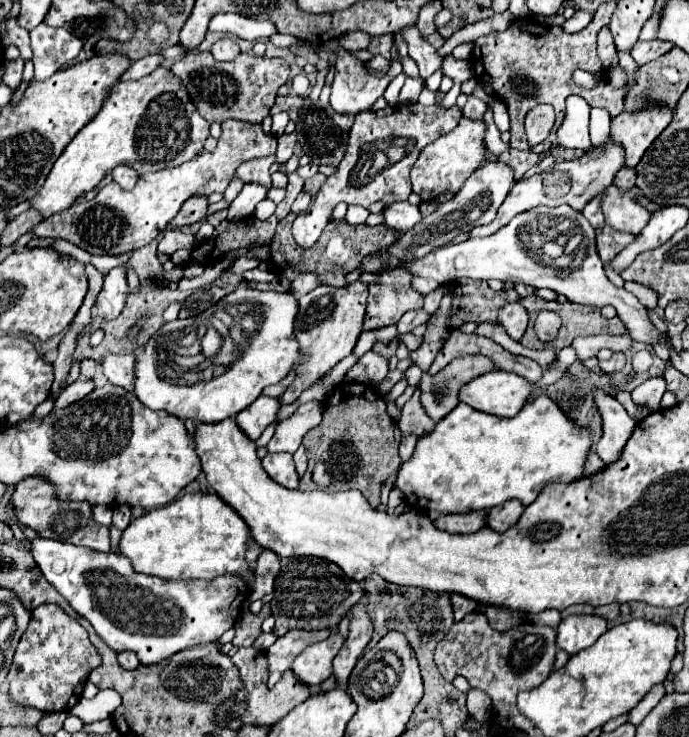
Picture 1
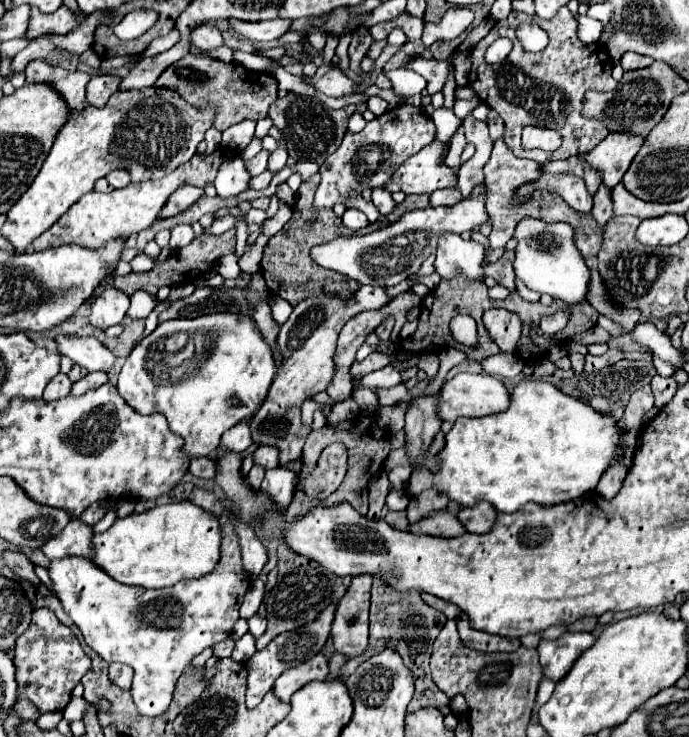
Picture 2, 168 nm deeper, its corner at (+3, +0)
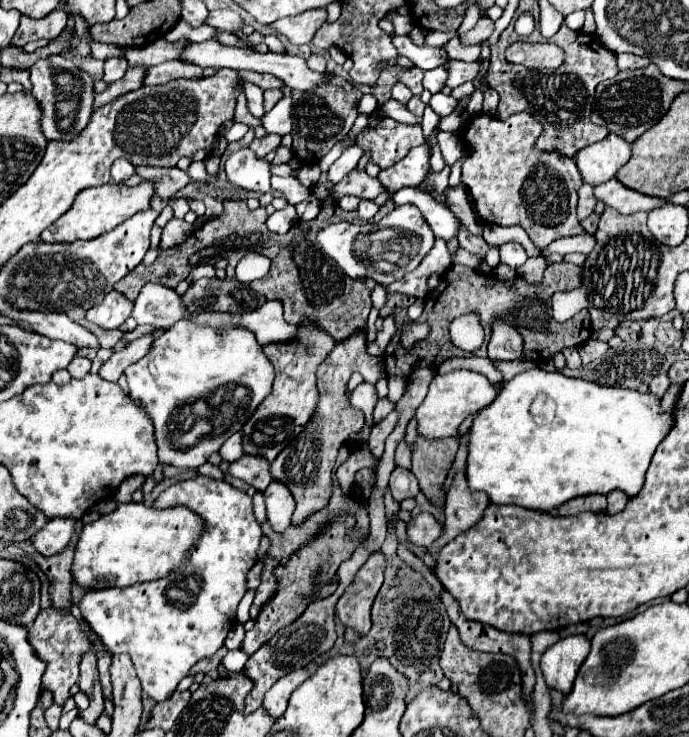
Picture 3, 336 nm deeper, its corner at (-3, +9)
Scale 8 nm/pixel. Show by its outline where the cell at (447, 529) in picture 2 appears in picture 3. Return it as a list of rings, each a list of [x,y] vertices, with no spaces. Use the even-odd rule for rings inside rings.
[[[428,512],[414,516],[408,524],[406,524],[406,536],[412,544],[416,546],[424,546],[428,548],[440,534],[442,534],[442,526],[436,522],[436,518]]]

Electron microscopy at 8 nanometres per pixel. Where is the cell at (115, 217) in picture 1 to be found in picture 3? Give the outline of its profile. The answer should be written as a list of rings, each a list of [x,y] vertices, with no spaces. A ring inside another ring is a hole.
[[[142,182],[134,188],[126,186],[126,184],[102,184],[102,186],[94,186],[94,188],[86,188],[82,190],[72,208],[68,212],[64,212],[64,216],[60,216],[50,228],[46,228],[40,236],[42,242],[50,242],[50,244],[70,244],[76,240],[92,240],[98,238],[106,232],[110,232],[112,228],[116,228],[118,224],[122,224],[126,218],[130,218],[134,212],[148,208],[150,206],[150,198],[154,194],[154,186],[152,182]]]

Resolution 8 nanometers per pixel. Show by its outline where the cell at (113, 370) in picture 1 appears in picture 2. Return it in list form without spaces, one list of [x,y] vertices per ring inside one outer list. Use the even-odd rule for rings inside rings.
[[[58,337],[58,349],[70,357],[76,365],[82,365],[88,371],[110,373],[116,355],[108,351],[96,337]]]

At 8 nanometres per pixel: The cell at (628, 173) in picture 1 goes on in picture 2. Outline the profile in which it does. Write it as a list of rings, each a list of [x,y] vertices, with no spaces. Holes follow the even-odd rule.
[[[600,185],[596,195],[594,195],[594,209],[592,209],[592,215],[594,219],[600,223],[600,225],[606,225],[606,221],[614,215],[612,213],[612,191],[610,187],[606,185]]]

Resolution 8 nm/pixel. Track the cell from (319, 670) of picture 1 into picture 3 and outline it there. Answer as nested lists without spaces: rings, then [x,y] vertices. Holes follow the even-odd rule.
[[[302,668],[298,672],[290,672],[290,676],[282,676],[282,680],[278,680],[264,696],[262,708],[268,712],[268,716],[278,720],[284,714],[284,710],[288,706],[288,698],[294,692],[294,688],[298,688],[302,684],[302,680],[310,674],[312,674],[310,670]]]

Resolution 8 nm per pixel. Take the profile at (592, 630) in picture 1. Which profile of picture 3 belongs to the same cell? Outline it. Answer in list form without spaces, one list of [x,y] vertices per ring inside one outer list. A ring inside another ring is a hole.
[[[582,634],[568,636],[550,646],[542,654],[542,664],[540,664],[546,684],[566,696],[588,652],[590,652],[590,640]]]

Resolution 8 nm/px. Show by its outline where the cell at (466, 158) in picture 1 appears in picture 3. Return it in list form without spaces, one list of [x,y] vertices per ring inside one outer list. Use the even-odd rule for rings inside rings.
[[[424,144],[412,148],[408,156],[402,158],[402,162],[396,162],[394,166],[380,170],[378,180],[388,194],[394,194],[406,186],[418,186],[428,174],[428,170],[430,170],[430,154],[428,154],[428,146]]]

